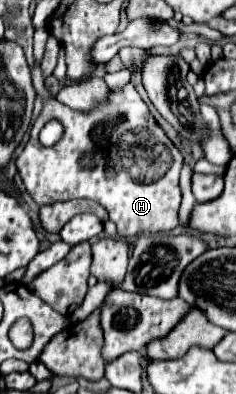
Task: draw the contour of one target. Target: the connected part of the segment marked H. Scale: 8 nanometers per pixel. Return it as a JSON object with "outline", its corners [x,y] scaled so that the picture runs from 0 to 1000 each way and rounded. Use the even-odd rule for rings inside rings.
{"outline":[[[195,74],[144,84],[153,165],[131,173],[131,190],[153,241],[178,251],[178,282],[136,317],[127,358],[68,404],[110,485],[169,525],[297,505],[390,505],[466,541],[508,602],[729,586],[754,571],[754,530],[771,510],[754,470],[780,404],[771,388],[703,348],[627,282],[627,266],[551,211],[525,221],[525,236],[475,236],[466,266],[415,272],[381,287],[314,282],[254,261],[237,241],[186,221],[169,175],[195,99]],[[212,302],[246,302],[271,317],[271,343],[229,373],[178,373],[161,338]]]}

